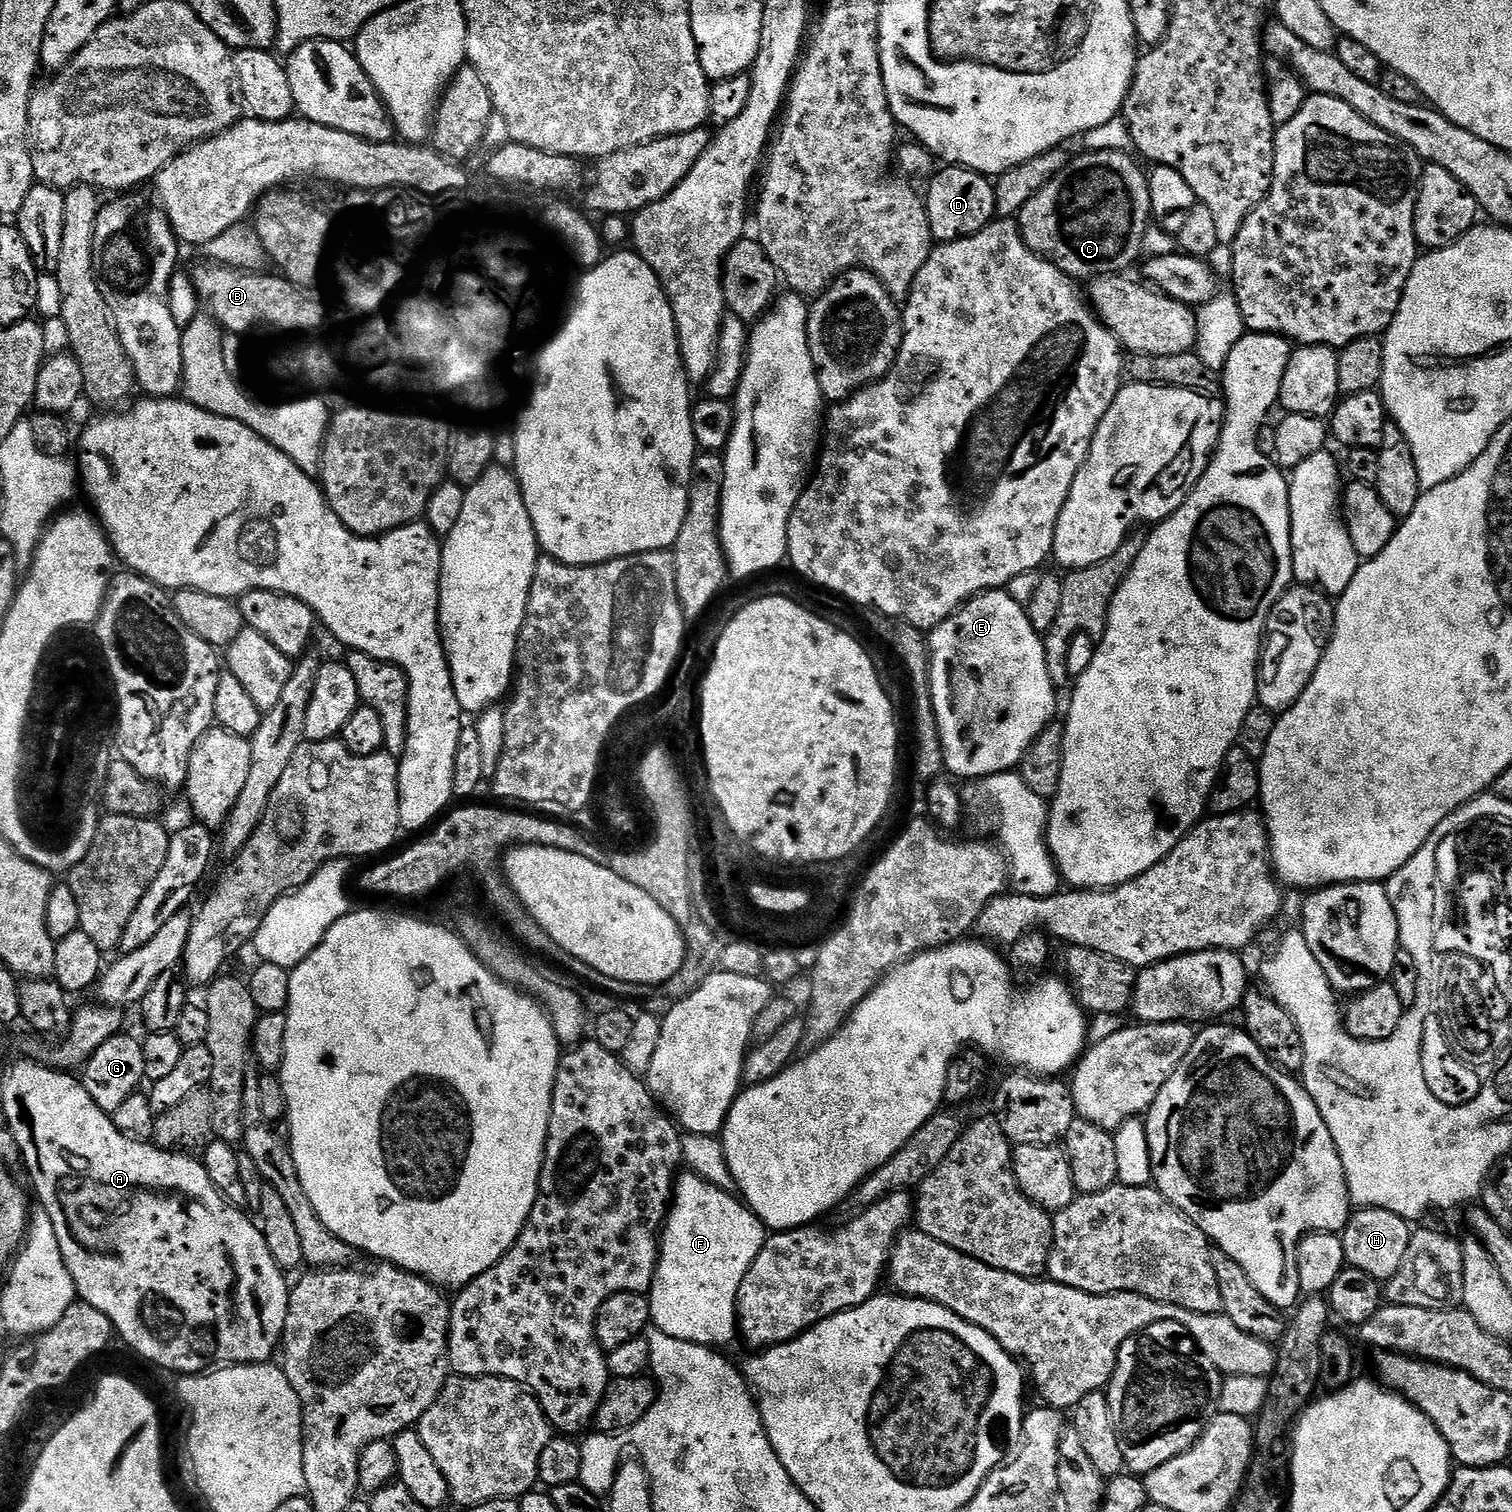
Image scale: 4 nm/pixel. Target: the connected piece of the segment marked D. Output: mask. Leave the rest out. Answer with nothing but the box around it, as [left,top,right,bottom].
[924,166,997,241]

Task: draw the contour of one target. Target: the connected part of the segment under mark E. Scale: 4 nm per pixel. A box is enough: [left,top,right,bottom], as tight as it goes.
[927,590,1056,780]

